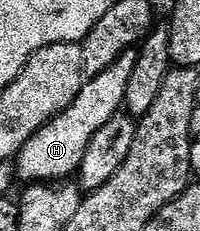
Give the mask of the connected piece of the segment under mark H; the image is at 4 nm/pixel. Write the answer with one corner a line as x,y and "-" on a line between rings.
134,49
125,51
120,58
113,60
105,72
87,78
81,92
69,108
65,108
53,120
49,120
30,140
21,147
17,155
17,174
24,183
61,182
70,179
78,171
81,160
85,160
85,148
89,140
97,136
98,130
113,116
124,109
125,88
129,85
129,76
137,65
137,53

